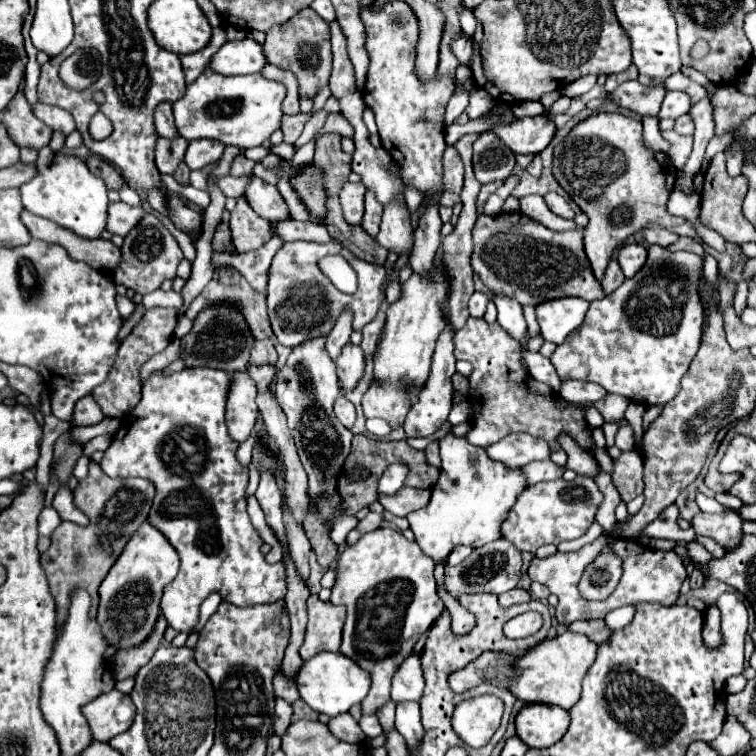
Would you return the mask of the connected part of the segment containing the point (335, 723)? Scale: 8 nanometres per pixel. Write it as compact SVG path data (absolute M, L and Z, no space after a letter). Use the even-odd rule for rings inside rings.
M347 712L347 714L341 714L341 716L335 716L329 720L329 730L333 736L337 736L339 740L343 742L365 742L365 734L363 730L359 728L357 720Z

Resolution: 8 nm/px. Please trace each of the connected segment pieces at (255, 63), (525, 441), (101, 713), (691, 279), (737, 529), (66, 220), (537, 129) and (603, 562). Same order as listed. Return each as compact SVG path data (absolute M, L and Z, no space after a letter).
M243 38L223 44L219 52L213 56L209 68L225 76L235 76L261 72L265 64L267 60L263 54L263 46L253 38Z
M509 434L503 440L485 448L491 460L505 464L507 468L521 468L533 460L549 460L549 446L545 440L529 434Z
M117 688L97 696L97 700L91 700L81 710L91 726L93 738L99 742L109 742L113 736L125 732L135 718L135 706L129 694Z
M651 246L649 248L649 258L645 262L645 266L637 272L637 276L633 276L631 280L625 280L615 292L607 294L605 298L601 300L593 300L589 310L587 310L587 316L583 320L583 324L567 336L567 340L563 344L557 346L557 350L553 352L551 356L551 364L555 366L557 374L561 380L567 380L567 378L577 378L577 380L589 380L589 382L597 382L601 384L607 392L611 394L621 394L625 398L629 398L631 402L639 402L639 404L667 404L671 398L677 396L677 392L681 390L681 378L685 376L685 372L689 370L689 364L693 360L693 356L697 354L697 348L699 348L699 340L701 340L701 326L703 326L703 306L701 306L701 300L699 300L699 280L701 280L701 274L703 274L703 258L699 258L697 254L691 254L691 252L669 252L667 248L663 246Z
M733 510L721 512L721 514L697 512L691 520L691 526L697 534L717 540L727 550L733 550L739 544L741 536L743 536L741 524L743 524L743 520Z
M63 152L55 154L51 166L41 176L35 176L31 182L21 186L21 198L23 206L29 212L43 216L63 228L69 228L83 238L99 238L105 230L109 204L107 188L101 178L91 174L87 162L79 156Z
M543 114L535 118L515 120L507 126L495 126L493 132L515 152L515 154L541 154L549 142L553 140L557 128L555 124Z
M613 550L601 552L593 564L589 564L579 582L579 592L587 600L605 600L619 584L621 578L621 558L613 556Z

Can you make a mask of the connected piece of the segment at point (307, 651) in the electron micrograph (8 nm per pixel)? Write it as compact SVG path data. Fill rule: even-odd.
M315 594L307 600L309 624L305 634L305 644L301 654L305 660L311 656L331 650L337 652L341 646L341 632L345 624L345 606L335 606L331 602L321 602Z

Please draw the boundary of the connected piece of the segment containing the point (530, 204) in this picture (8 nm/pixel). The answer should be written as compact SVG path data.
M531 194L531 196L521 198L521 212L525 216L529 216L531 220L539 220L543 226L547 226L551 230L571 230L571 228L575 228L575 222L573 220L565 220L565 218L555 216L547 208L543 196L537 196L537 194Z

